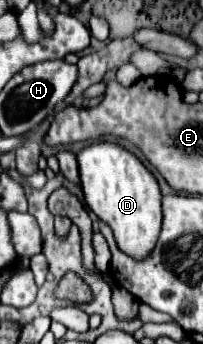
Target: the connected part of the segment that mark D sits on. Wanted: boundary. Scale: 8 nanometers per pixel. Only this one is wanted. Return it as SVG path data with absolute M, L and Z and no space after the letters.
M100 141L78 151L80 183L86 205L112 227L118 247L136 259L144 259L152 249L162 225L160 187L144 163L120 143Z

